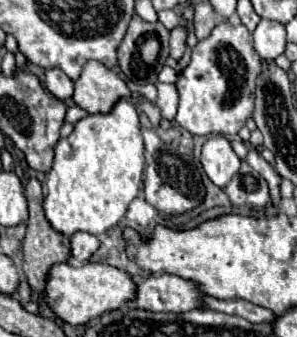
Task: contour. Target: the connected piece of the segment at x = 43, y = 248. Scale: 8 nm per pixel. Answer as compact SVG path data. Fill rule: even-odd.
M30 178L28 184L26 184L26 200L28 200L28 226L26 226L26 236L22 240L22 270L28 278L28 284L32 286L34 292L42 292L44 290L44 282L46 282L46 274L50 270L52 264L56 262L64 262L70 254L70 240L66 234L60 234L56 232L50 222L46 220L44 216L44 210L42 210L42 200L44 200L44 194L42 194L42 186L36 178Z

